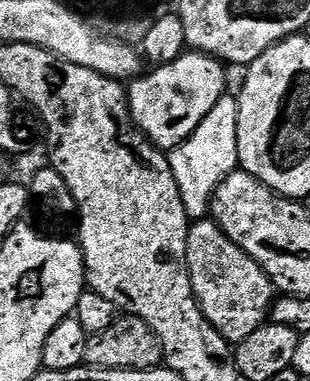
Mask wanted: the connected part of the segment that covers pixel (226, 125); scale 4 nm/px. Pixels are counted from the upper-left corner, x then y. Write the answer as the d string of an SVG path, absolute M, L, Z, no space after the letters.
M235 96L221 97L219 103L210 111L210 115L206 115L202 123L198 123L195 131L167 154L167 168L179 193L179 204L183 212L188 212L192 219L203 218L209 212L216 189L237 168L236 103Z

